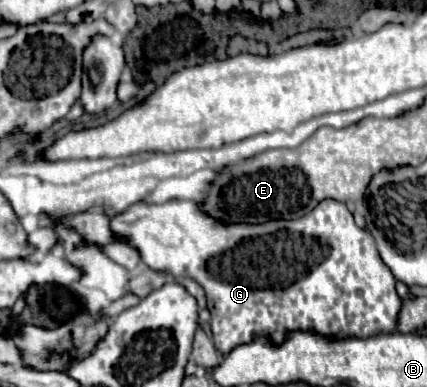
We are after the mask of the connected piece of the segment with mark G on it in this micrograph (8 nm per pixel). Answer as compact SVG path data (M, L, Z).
M186 176L168 178L144 200L114 216L110 228L116 236L126 236L128 244L140 252L142 262L150 268L170 272L178 280L192 278L204 288L208 310L212 314L212 340L222 356L258 336L268 336L272 344L280 344L296 330L312 330L312 334L328 334L328 338L348 338L348 334L352 334L352 338L370 338L372 334L394 332L394 320L400 312L400 296L394 288L394 276L388 266L380 262L374 238L356 226L346 204L324 200L298 220L264 222L256 226L224 226L224 222L216 222L216 218L208 218L208 214L200 210L200 202L208 191L206 182L202 194L196 180L190 182Z

